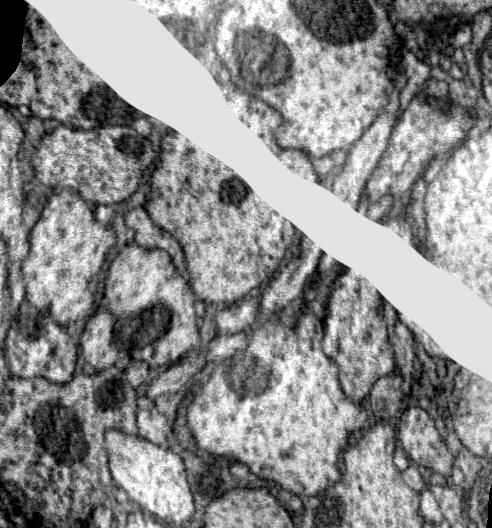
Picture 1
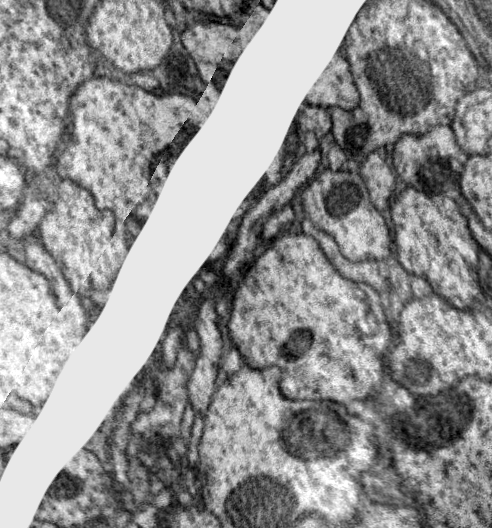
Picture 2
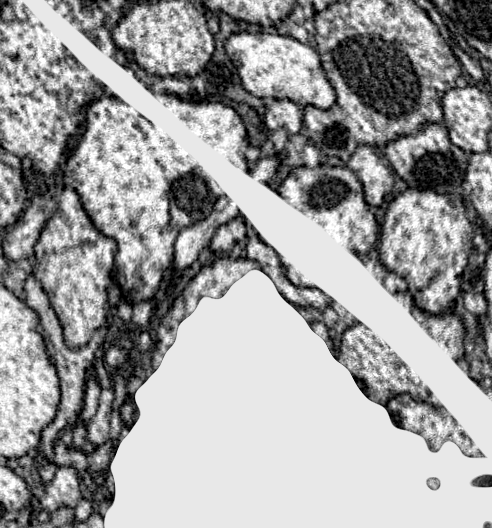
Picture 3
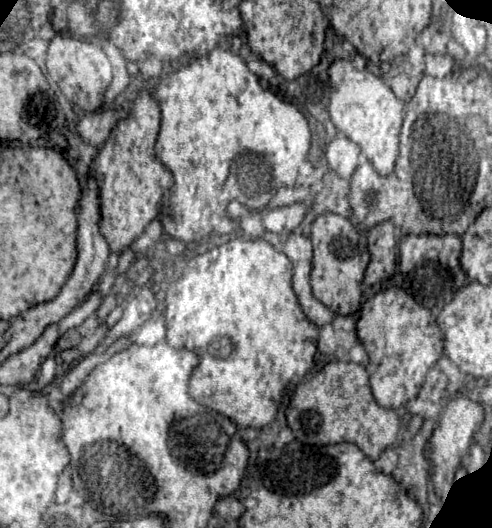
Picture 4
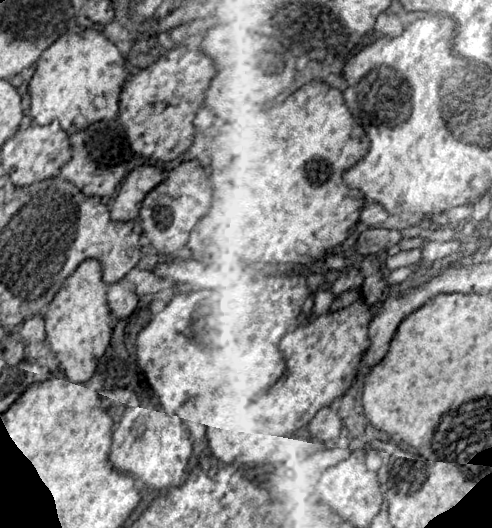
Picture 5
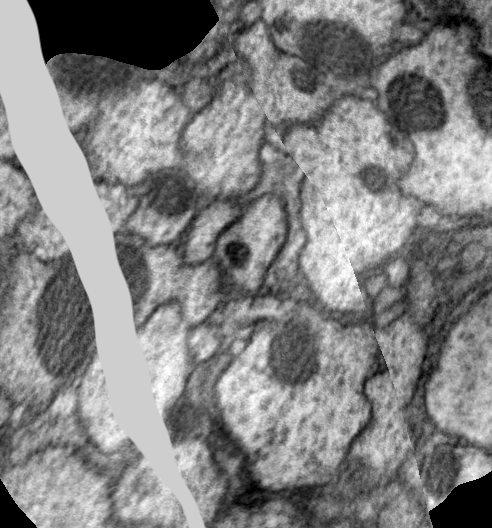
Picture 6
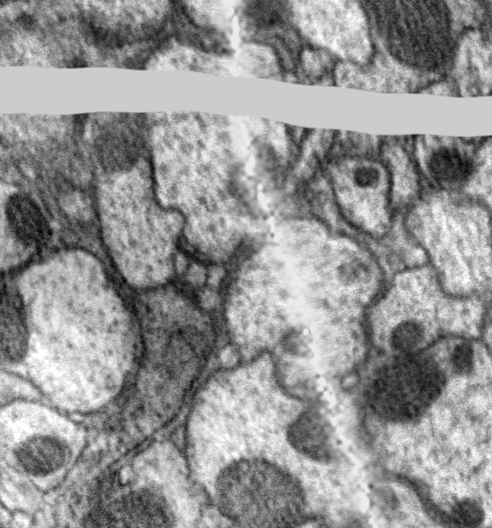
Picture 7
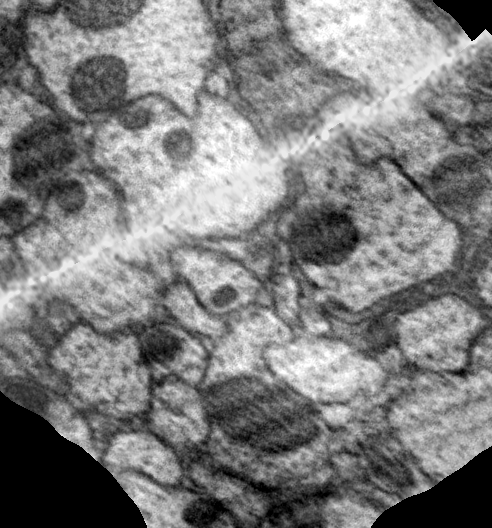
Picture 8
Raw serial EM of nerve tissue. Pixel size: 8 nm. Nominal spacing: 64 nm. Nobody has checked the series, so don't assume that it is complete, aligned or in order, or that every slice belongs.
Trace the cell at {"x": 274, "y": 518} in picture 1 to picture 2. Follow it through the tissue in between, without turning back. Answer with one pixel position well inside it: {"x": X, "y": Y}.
{"x": 132, "y": 31}

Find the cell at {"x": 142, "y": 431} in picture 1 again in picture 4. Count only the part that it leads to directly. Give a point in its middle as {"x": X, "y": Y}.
{"x": 343, "y": 154}

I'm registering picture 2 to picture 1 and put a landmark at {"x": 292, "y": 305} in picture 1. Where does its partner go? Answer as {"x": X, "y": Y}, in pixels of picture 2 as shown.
{"x": 222, "y": 254}

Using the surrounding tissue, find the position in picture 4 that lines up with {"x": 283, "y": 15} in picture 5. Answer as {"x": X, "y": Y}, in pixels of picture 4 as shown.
{"x": 322, "y": 469}

